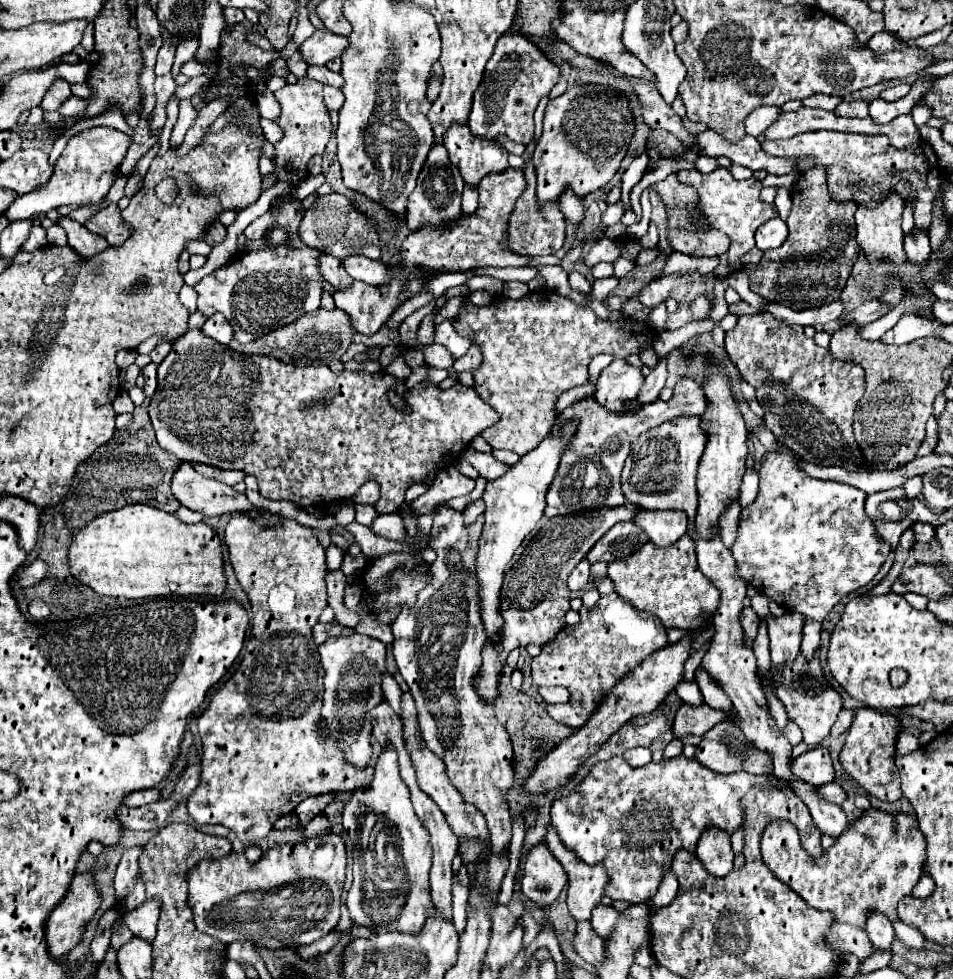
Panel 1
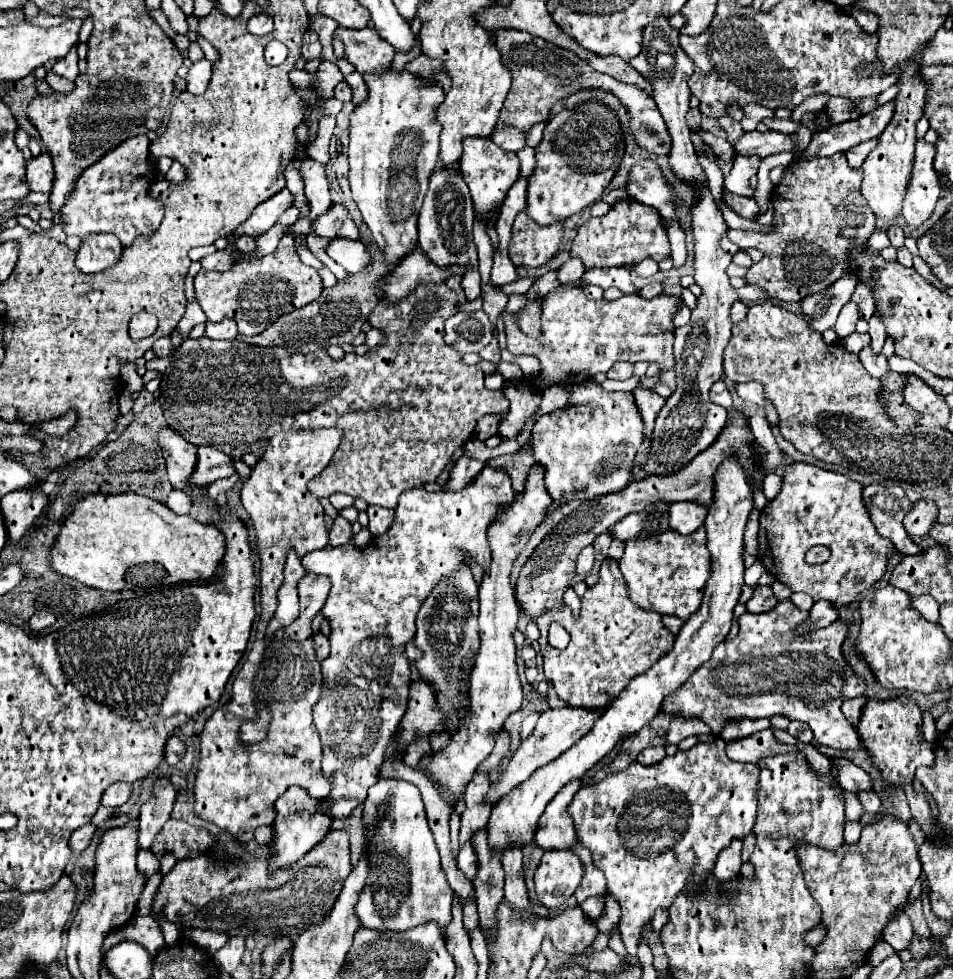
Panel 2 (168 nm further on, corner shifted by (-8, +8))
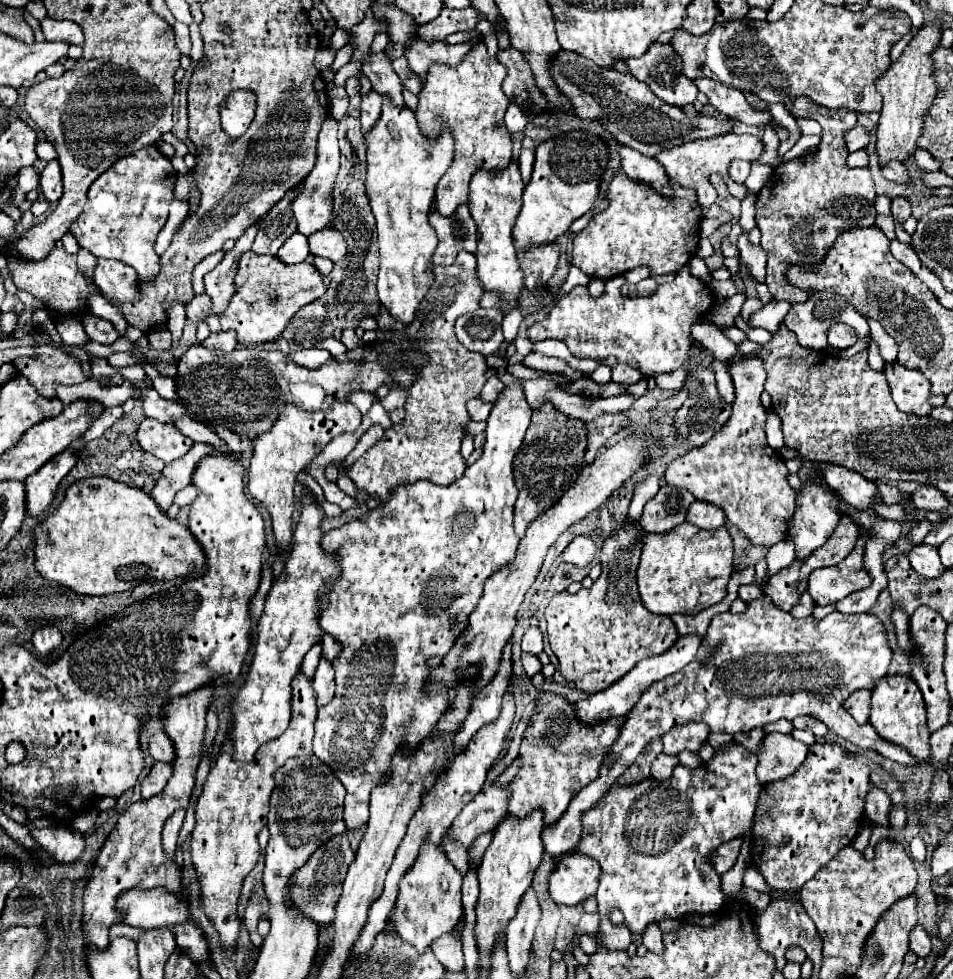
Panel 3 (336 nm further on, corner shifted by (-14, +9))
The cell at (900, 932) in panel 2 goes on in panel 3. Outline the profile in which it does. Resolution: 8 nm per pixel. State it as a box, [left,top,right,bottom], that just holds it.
[909,924,931,958]

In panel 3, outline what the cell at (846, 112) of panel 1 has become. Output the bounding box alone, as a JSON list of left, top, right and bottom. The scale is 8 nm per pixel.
[757,98,875,302]

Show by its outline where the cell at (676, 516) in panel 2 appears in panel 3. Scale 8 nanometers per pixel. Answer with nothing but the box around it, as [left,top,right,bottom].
[685,500,725,530]

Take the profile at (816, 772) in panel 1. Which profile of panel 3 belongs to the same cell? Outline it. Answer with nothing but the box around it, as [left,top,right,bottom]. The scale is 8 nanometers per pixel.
[865,786,891,824]

